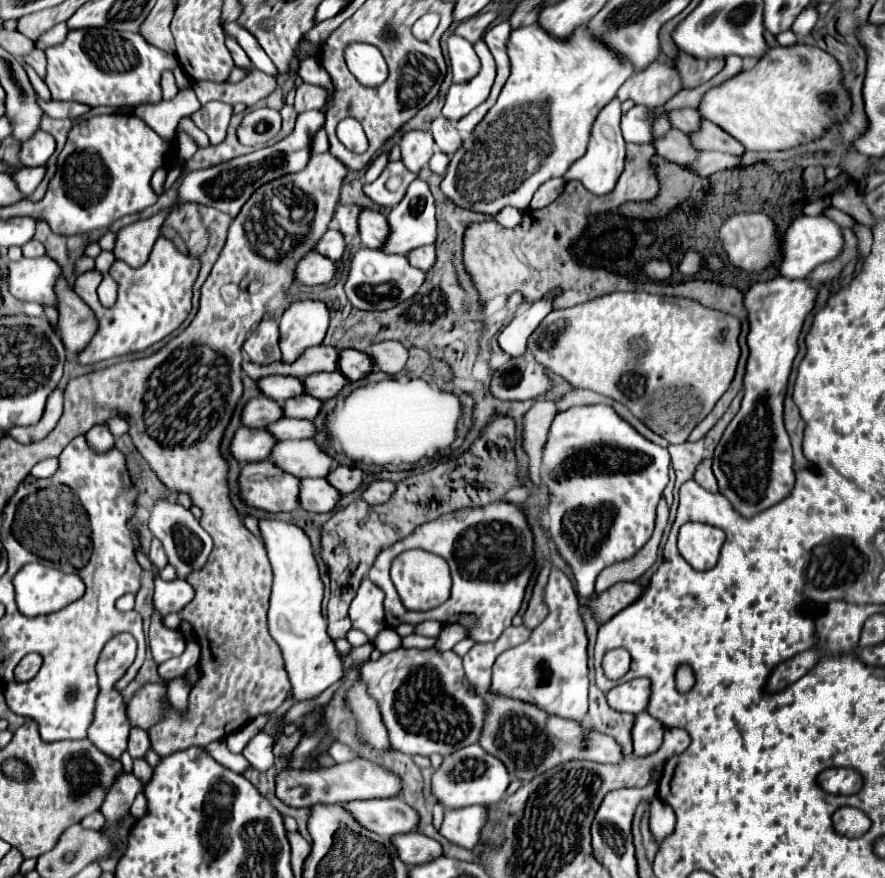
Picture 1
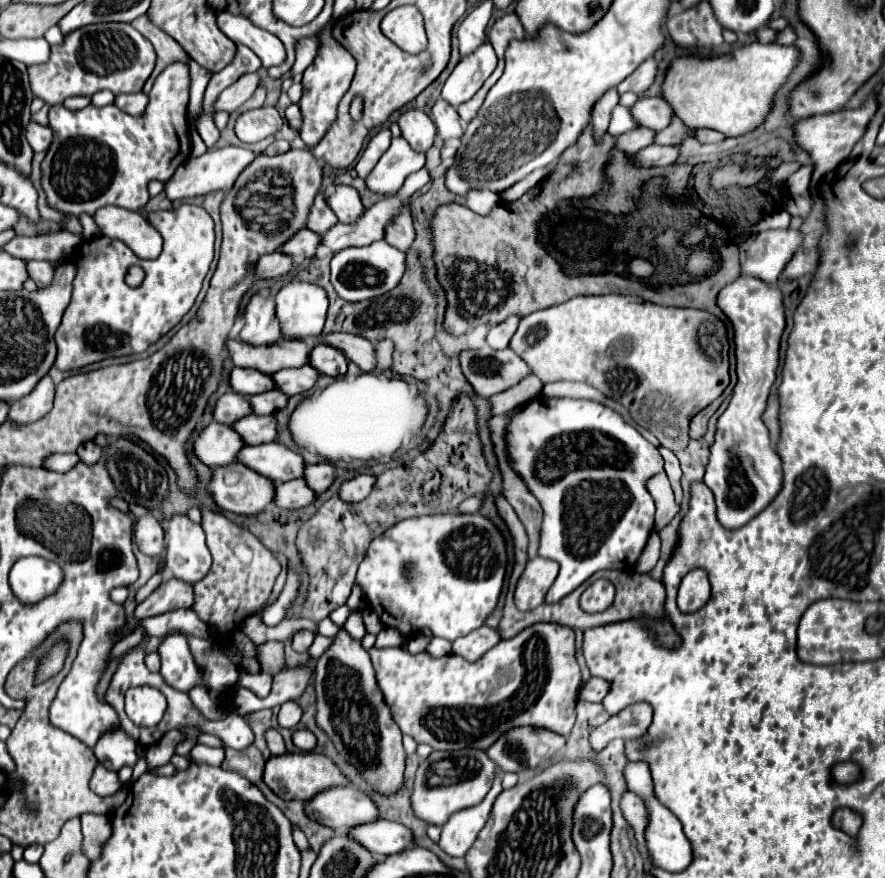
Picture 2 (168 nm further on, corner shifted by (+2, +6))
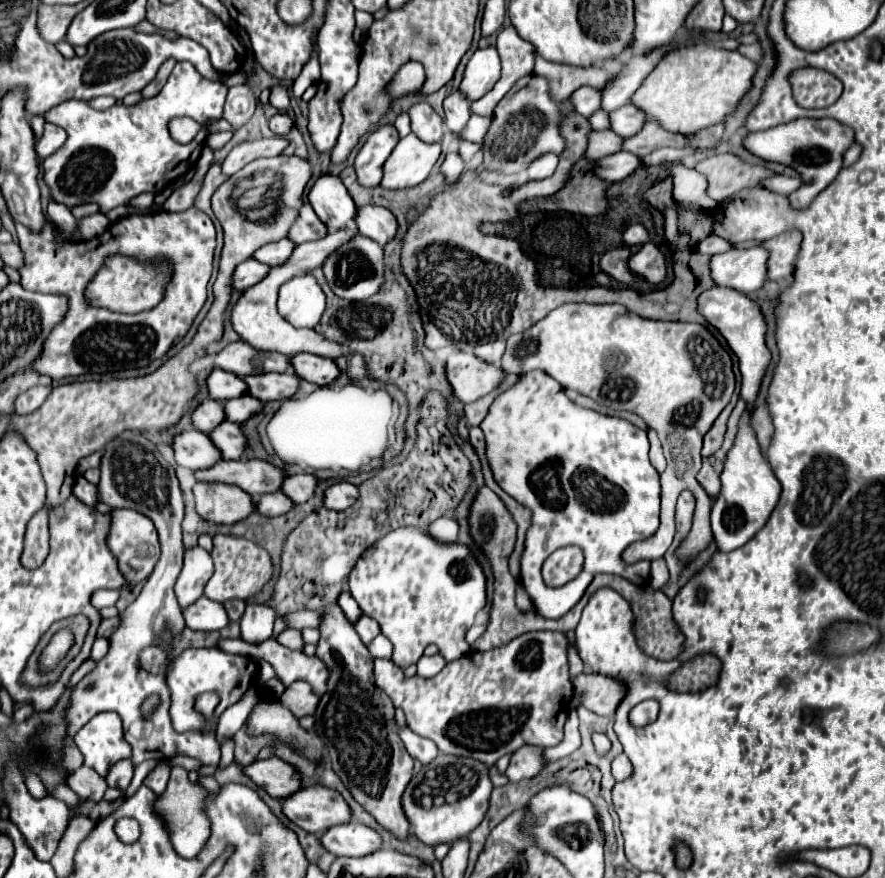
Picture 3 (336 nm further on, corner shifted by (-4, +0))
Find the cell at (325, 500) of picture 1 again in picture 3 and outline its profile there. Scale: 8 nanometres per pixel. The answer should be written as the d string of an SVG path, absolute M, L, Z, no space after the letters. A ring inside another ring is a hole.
M280 491L270 493L270 495L262 495L256 501L256 513L260 515L268 515L268 517L276 517L282 515L286 511L290 511L294 505L290 499L286 499L286 495L282 495Z

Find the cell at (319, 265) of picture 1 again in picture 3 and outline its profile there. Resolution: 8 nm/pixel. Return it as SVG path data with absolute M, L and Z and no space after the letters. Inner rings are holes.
M246 259L242 263L238 263L238 269L234 269L232 275L232 289L234 291L244 291L252 285L256 285L266 273L268 273L268 265L262 265L254 259Z

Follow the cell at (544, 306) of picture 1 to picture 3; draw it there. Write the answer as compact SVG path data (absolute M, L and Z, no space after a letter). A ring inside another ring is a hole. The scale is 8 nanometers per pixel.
M490 341L490 343L484 343L484 345L478 345L476 347L476 355L486 361L486 363L494 363L498 365L502 355L504 355L504 349L506 349L506 343L504 341Z

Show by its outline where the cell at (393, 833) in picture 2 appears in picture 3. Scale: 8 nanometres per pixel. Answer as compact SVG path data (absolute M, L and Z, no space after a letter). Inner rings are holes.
M350 821L338 827L330 827L330 831L324 831L320 835L320 843L332 855L364 857L382 847L382 837L370 827L358 821Z

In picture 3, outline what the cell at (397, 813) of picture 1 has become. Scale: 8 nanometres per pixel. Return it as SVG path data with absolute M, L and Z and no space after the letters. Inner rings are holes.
M324 785L300 787L294 795L282 799L282 813L314 835L350 821L350 809L342 795Z

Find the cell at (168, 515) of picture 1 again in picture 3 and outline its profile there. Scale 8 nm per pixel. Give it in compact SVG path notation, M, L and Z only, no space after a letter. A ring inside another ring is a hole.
M192 547L184 555L184 567L176 579L174 593L180 609L196 603L204 595L204 587L212 575L212 557L202 547Z

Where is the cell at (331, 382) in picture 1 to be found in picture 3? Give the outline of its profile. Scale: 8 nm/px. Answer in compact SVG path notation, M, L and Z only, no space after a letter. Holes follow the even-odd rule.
M294 371L284 373L266 373L266 375L248 375L244 377L244 383L248 387L248 395L260 401L276 401L276 399L290 399L300 379Z

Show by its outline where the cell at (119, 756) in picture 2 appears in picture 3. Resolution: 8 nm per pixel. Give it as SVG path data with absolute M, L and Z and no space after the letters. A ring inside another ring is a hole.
M130 759L118 761L110 769L110 775L106 777L106 783L108 783L108 787L118 787L118 789L126 791L128 785L130 785L130 781L132 781L132 773L134 773L134 765L132 765Z

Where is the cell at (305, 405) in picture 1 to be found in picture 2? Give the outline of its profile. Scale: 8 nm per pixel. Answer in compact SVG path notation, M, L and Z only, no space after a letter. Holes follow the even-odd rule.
M278 389L250 397L250 403L252 403L252 409L256 415L270 415L270 413L282 411L288 407L288 401L290 401L290 397L286 393L280 393Z

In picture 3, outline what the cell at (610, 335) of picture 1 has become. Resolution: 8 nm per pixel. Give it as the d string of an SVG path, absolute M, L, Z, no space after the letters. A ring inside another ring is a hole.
M566 303L528 331L520 333L518 343L516 335L510 335L500 367L506 373L542 369L566 389L574 389L606 407L640 415L646 425L658 433L668 461L666 471L660 475L660 525L654 537L632 543L632 547L622 553L626 563L636 563L640 559L652 561L649 579L652 589L662 589L670 579L665 560L660 557L664 557L673 542L676 499L684 489L694 493L696 511L692 531L678 547L676 557L688 565L710 545L712 533L708 513L712 501L696 481L696 473L702 465L702 437L730 401L736 381L730 355L706 327L696 323L642 319L626 313L620 305Z

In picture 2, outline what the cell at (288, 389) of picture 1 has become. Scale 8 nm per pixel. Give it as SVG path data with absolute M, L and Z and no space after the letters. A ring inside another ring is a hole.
M234 369L230 373L230 385L236 393L242 395L252 395L252 393L266 393L268 389L276 389L276 385L272 385L272 377L254 369Z

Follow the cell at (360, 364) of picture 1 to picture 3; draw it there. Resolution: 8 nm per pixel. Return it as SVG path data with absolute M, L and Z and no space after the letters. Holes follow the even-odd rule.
M312 353L294 355L290 365L294 367L294 373L300 379L316 383L316 385L330 385L340 375L340 371L338 371L338 367L334 365L332 359L312 355Z

